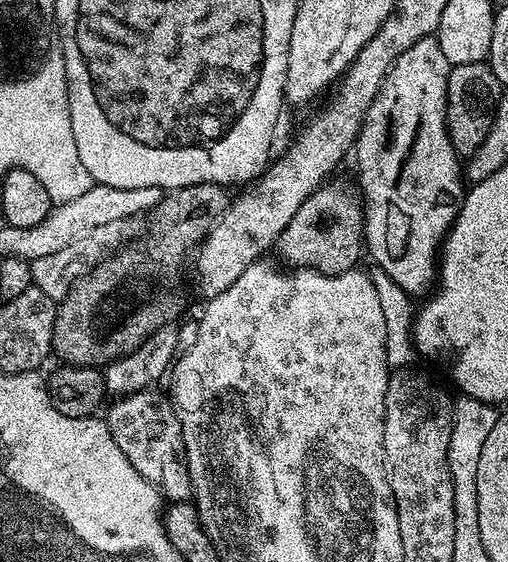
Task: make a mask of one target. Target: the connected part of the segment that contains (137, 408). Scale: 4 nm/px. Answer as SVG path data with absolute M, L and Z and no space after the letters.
M150 389L114 398L112 402L107 422L115 445L123 449L123 457L127 457L127 461L131 461L137 472L166 500L186 502L193 494L193 486L185 460L183 429L168 394L161 392L160 395L157 389Z

